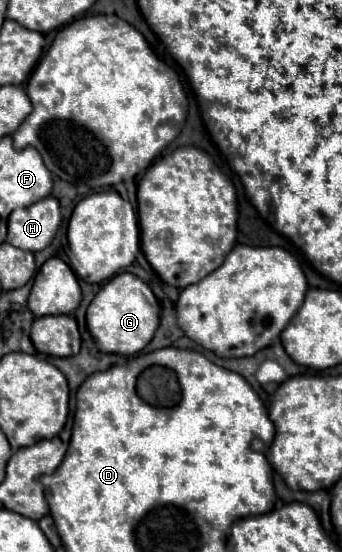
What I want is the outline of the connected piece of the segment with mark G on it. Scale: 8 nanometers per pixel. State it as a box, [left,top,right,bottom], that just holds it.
[87,272,160,356]

